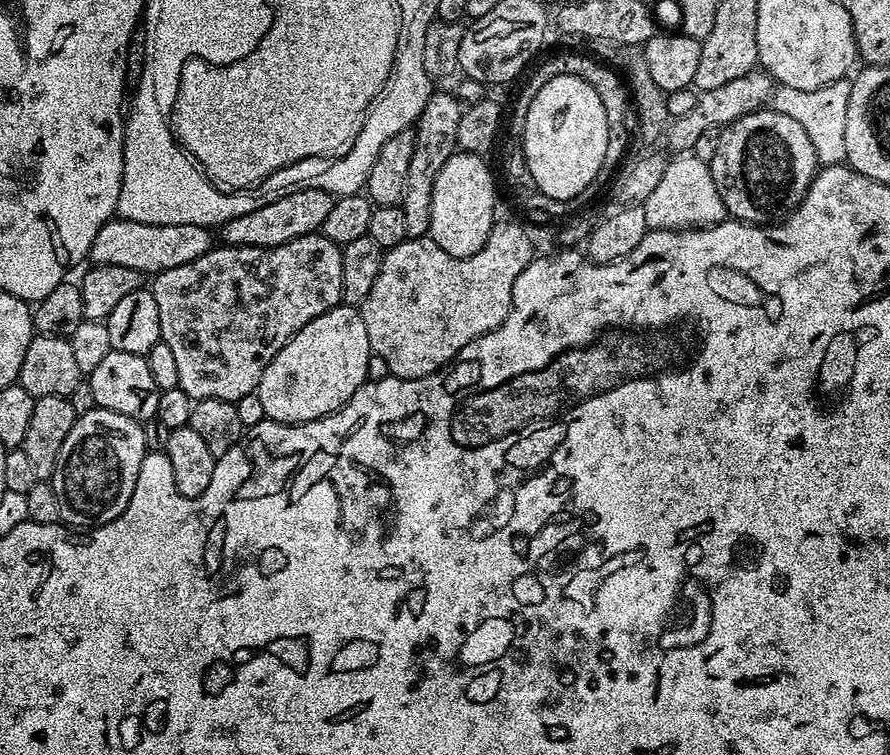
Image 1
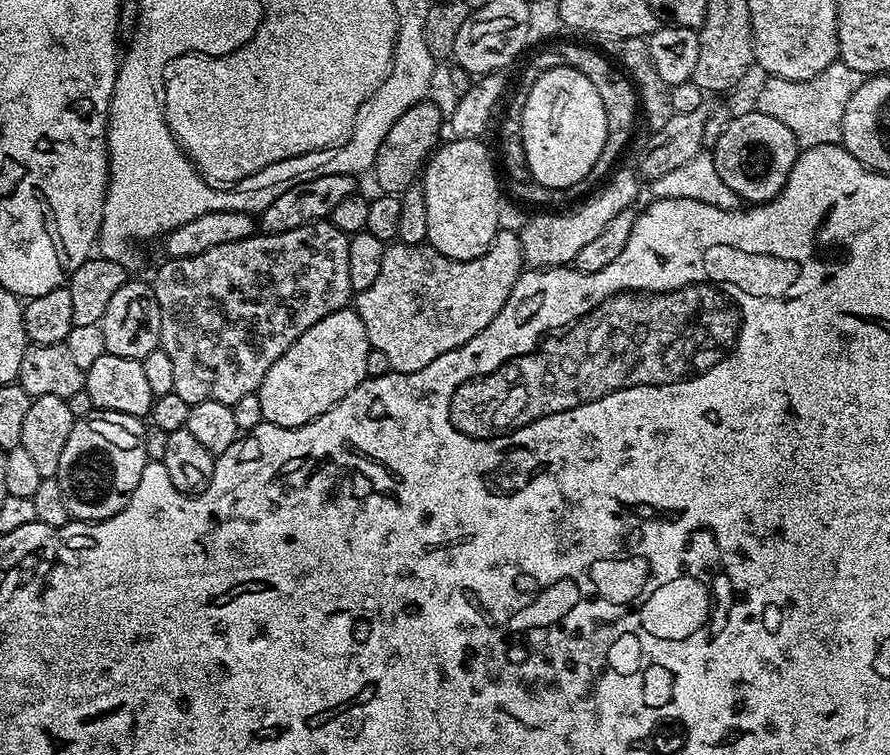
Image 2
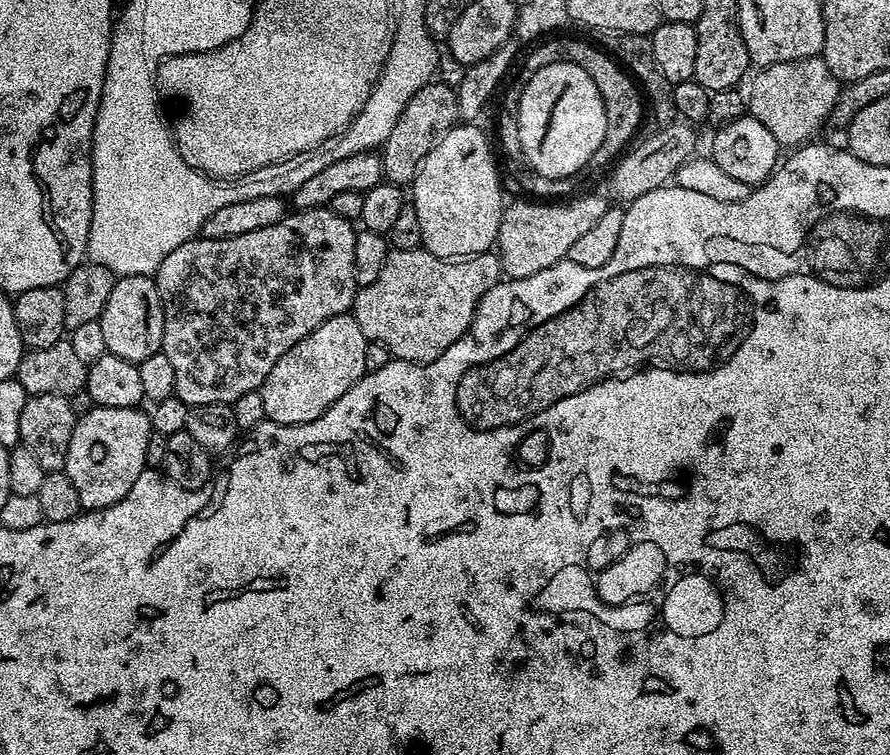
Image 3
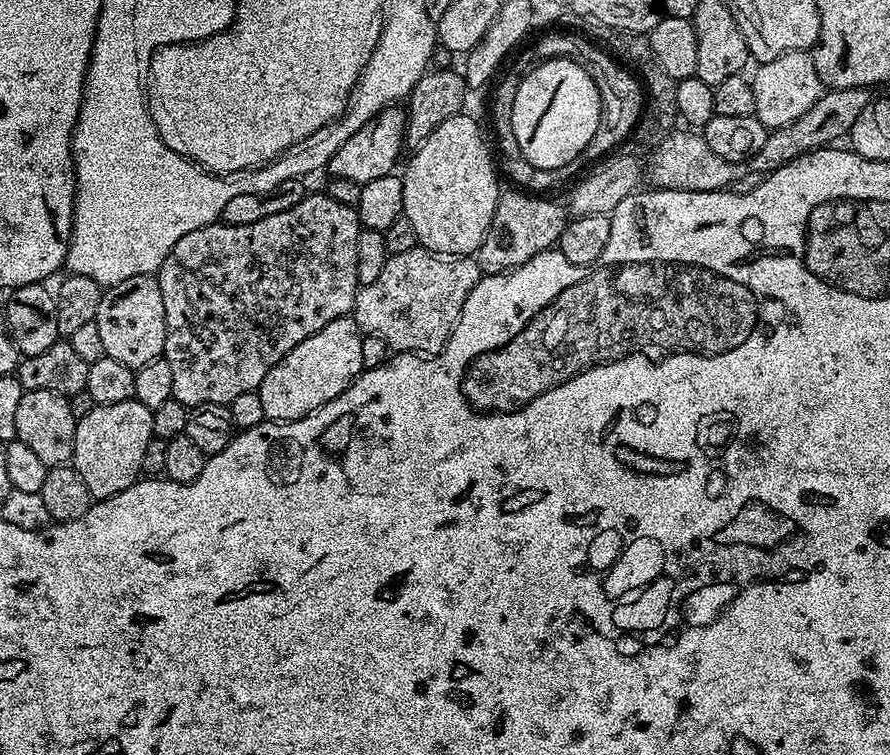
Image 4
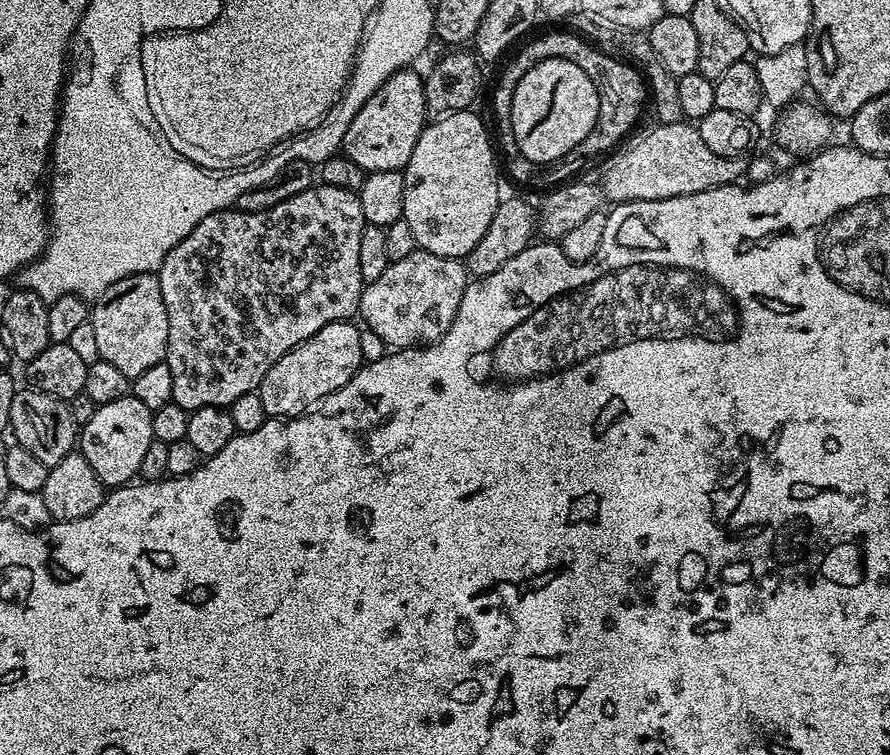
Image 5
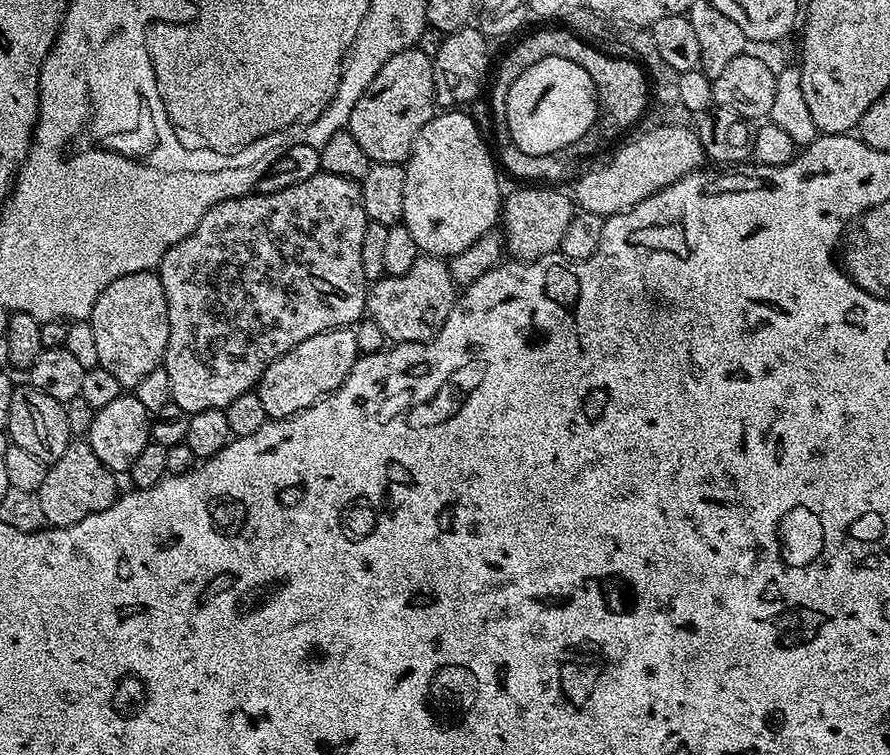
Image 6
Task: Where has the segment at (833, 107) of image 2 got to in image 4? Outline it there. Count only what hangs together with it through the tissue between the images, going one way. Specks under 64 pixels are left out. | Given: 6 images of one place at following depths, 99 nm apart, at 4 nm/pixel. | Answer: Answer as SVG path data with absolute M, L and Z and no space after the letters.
M807 51L787 52L776 59L759 63L756 68L755 74L751 77L755 117L770 130L795 124L823 95L823 81Z

